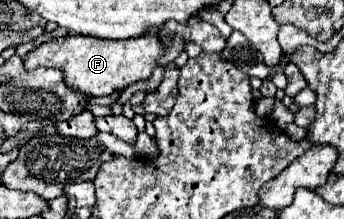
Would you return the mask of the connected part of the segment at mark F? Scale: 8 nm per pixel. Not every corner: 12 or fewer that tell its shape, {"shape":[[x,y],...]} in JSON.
{"shape":[[154,31],[108,41],[66,35],[34,47],[26,69],[56,67],[100,97],[150,79],[166,55]]}

